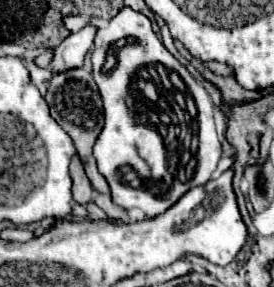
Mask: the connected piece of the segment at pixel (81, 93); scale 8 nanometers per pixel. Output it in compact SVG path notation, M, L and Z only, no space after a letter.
M78 68L74 72L64 72L62 76L52 76L50 84L48 84L48 94L46 94L46 102L50 106L50 116L64 128L64 132L74 140L76 152L80 156L80 162L84 166L84 172L88 176L88 180L92 182L92 188L108 194L110 188L106 184L106 178L96 170L94 164L94 156L92 156L92 146L104 126L104 110L102 110L102 100L96 88L96 82L92 80L92 74L86 72L84 68Z

